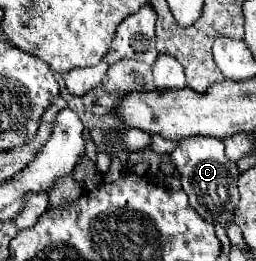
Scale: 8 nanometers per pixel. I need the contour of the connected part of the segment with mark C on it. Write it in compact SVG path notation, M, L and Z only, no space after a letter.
M188 137L178 143L178 147L170 153L176 169L182 177L182 189L190 199L190 205L204 217L204 221L212 221L214 225L224 225L234 221L234 211L238 205L238 165L232 163L224 155L224 143L216 137Z

